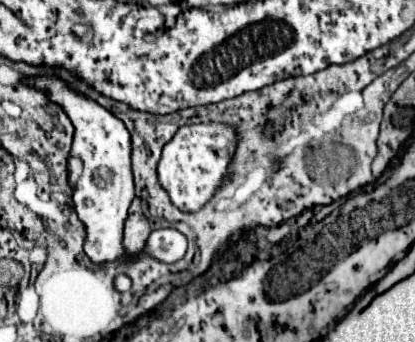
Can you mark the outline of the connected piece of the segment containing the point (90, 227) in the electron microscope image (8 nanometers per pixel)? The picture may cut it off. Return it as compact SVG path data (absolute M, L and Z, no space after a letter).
M57 75L23 77L21 83L37 91L45 91L47 97L59 107L63 107L63 111L73 121L75 137L73 137L71 155L79 155L85 165L83 175L79 177L73 191L73 203L79 219L87 227L87 239L85 239L87 257L97 265L105 265L111 261L125 263L127 255L122 245L124 222L128 217L129 205L135 197L133 173L131 173L131 135L125 123L117 119L111 111L95 103L93 99L71 89Z

